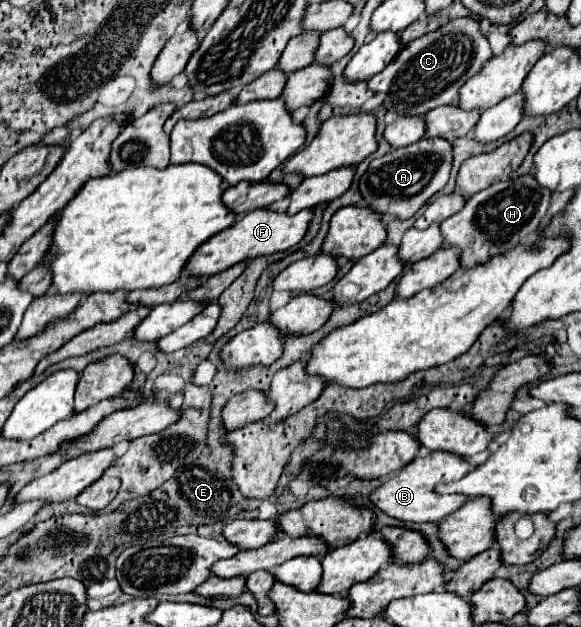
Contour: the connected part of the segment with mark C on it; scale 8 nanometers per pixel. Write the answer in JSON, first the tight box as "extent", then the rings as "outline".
{"extent":[368,16,492,116],"outline":[[[472,16],[456,18],[436,32],[406,44],[382,72],[368,80],[368,88],[372,92],[386,92],[388,110],[398,110],[402,116],[424,116],[436,106],[458,104],[458,90],[490,56],[492,50],[480,32],[480,22]]]}

